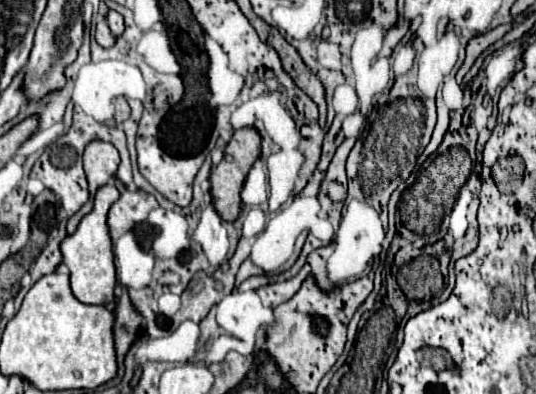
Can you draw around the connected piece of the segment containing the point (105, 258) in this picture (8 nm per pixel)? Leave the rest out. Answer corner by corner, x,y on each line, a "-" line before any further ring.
108,182
100,188
94,196
94,208
86,214
72,236
66,236
60,244
64,264
70,270
70,284
74,296
84,304
102,304
110,306
114,302
114,288
116,288
116,270
114,270
114,254
112,254
112,240
108,228
108,210
120,198
118,188
114,182

